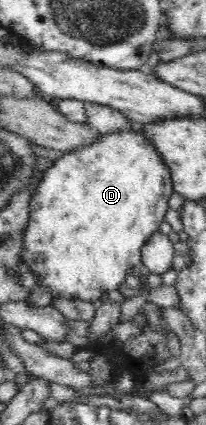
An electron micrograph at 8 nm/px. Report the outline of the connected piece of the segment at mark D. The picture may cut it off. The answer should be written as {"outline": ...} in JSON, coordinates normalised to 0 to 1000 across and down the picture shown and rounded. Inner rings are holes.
{"outline":[[[670,301],[607,306],[602,311],[558,311],[553,315],[500,315],[442,341],[403,344],[379,353],[325,358],[306,369],[282,374],[243,395],[209,405],[209,416],[180,431],[150,468],[141,468],[141,520],[112,548],[112,586],[102,586],[102,607],[131,635],[180,654],[180,671],[228,675],[257,699],[311,699],[379,708],[427,708],[451,713],[500,699],[500,687],[578,682],[607,666],[617,647],[665,640],[689,624],[684,588],[704,569],[752,544],[777,539],[782,525],[801,515],[816,494],[811,473],[840,454],[840,433],[830,426],[830,405],[791,372],[743,353],[733,334],[665,311]]]}

